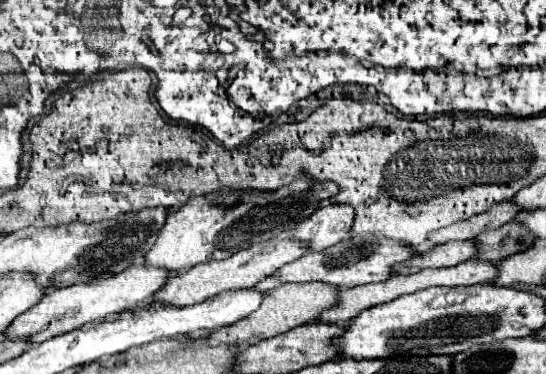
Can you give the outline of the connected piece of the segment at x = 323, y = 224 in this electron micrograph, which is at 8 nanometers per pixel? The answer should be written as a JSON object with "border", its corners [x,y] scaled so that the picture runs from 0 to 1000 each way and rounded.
{"border":[[[608,543],[575,564],[560,591],[546,596],[535,612],[535,628],[568,650],[571,671],[590,671],[634,639],[634,628],[641,623],[645,586],[648,559],[641,559],[641,548]]]}

